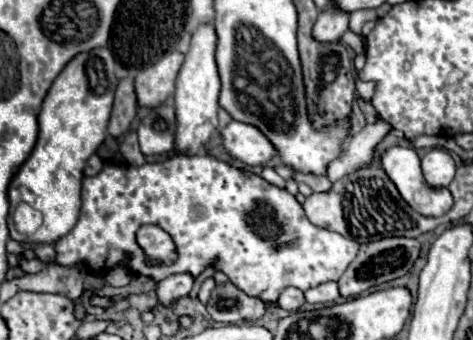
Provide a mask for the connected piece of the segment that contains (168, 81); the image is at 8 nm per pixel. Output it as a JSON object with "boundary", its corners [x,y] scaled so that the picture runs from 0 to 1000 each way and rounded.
{"boundary":[[[368,147],[347,159],[330,188],[288,218],[288,282],[296,312],[334,312],[368,276],[368,235],[389,182],[389,159]]]}

